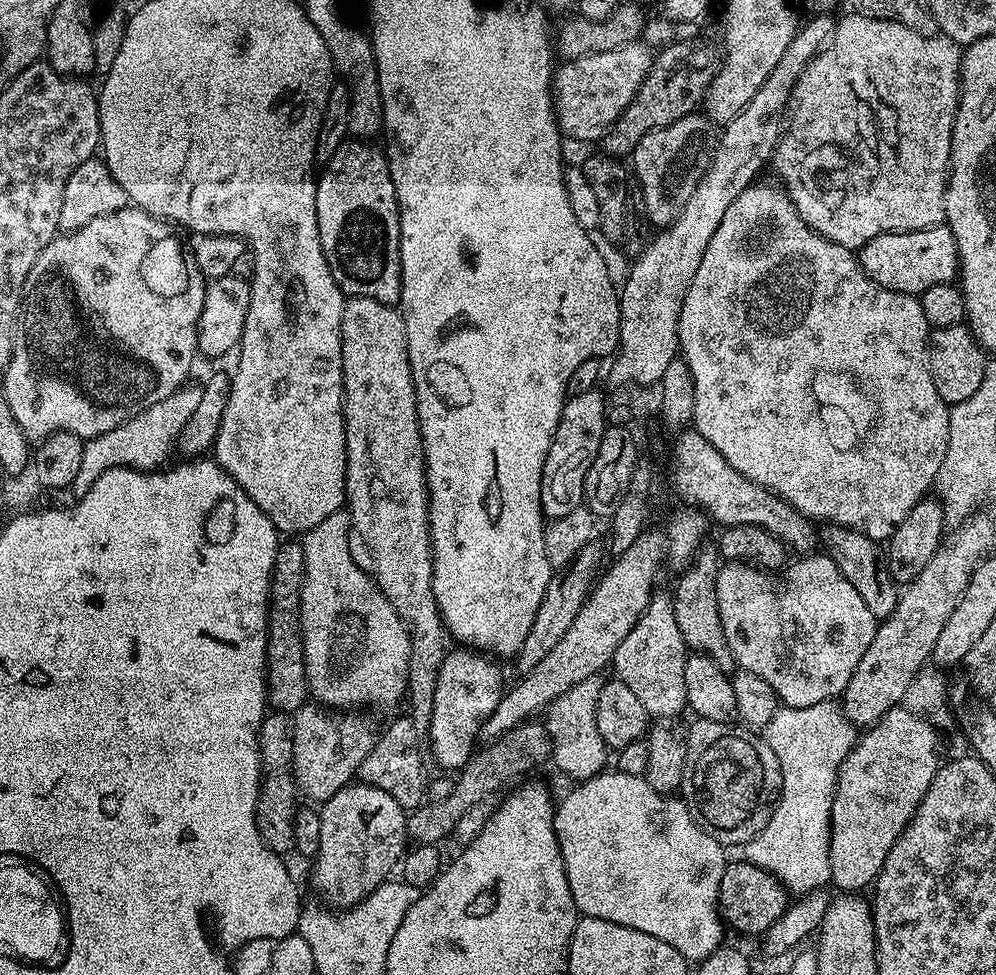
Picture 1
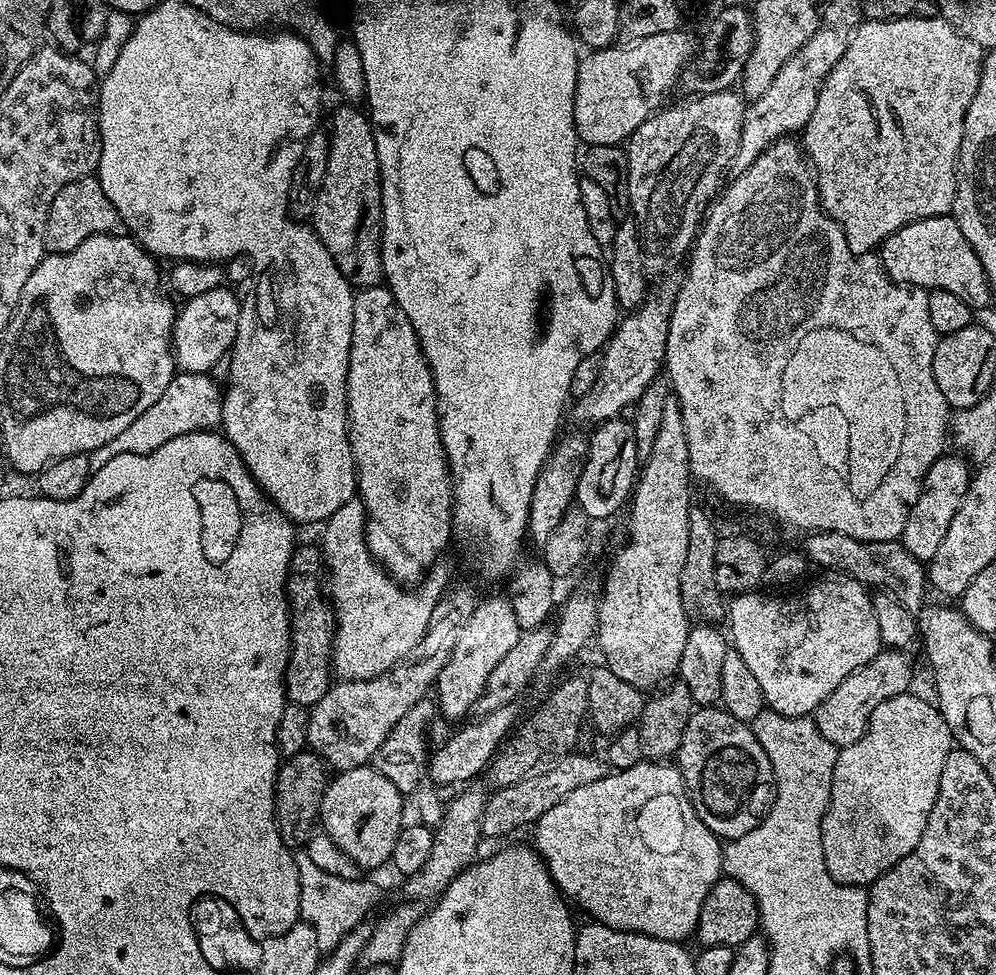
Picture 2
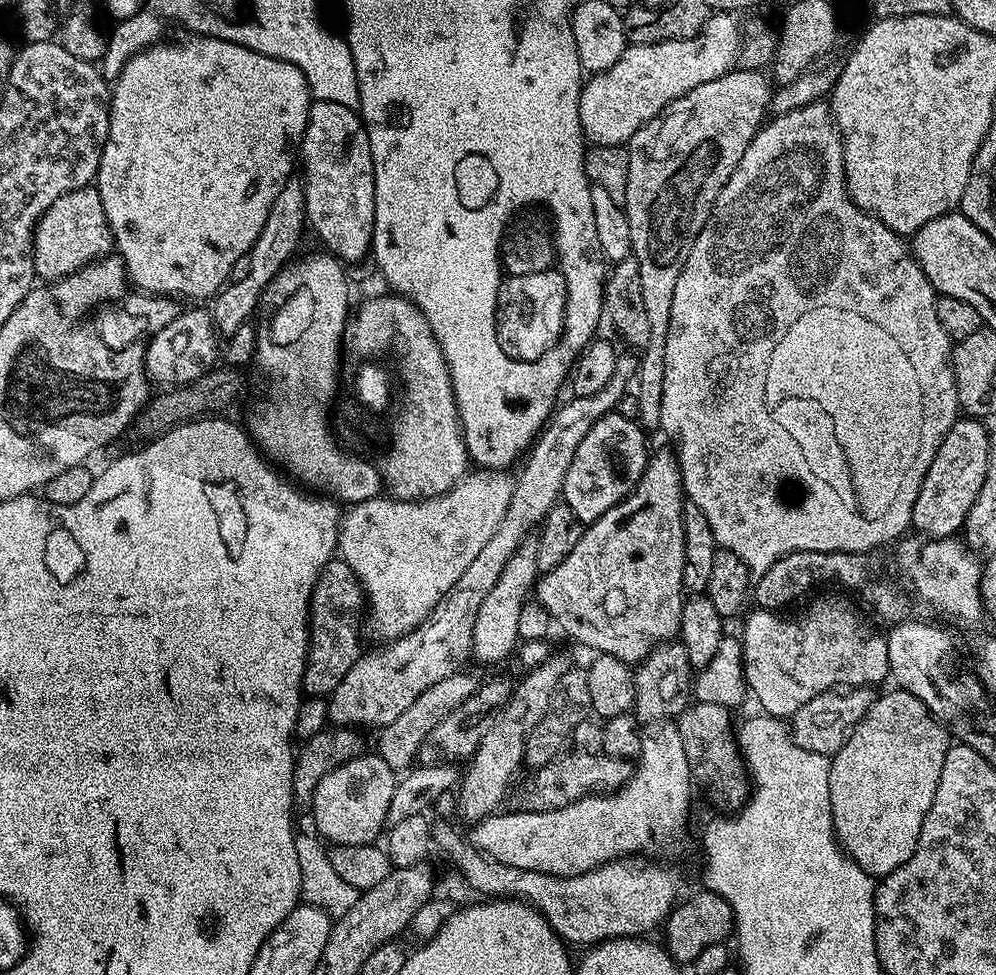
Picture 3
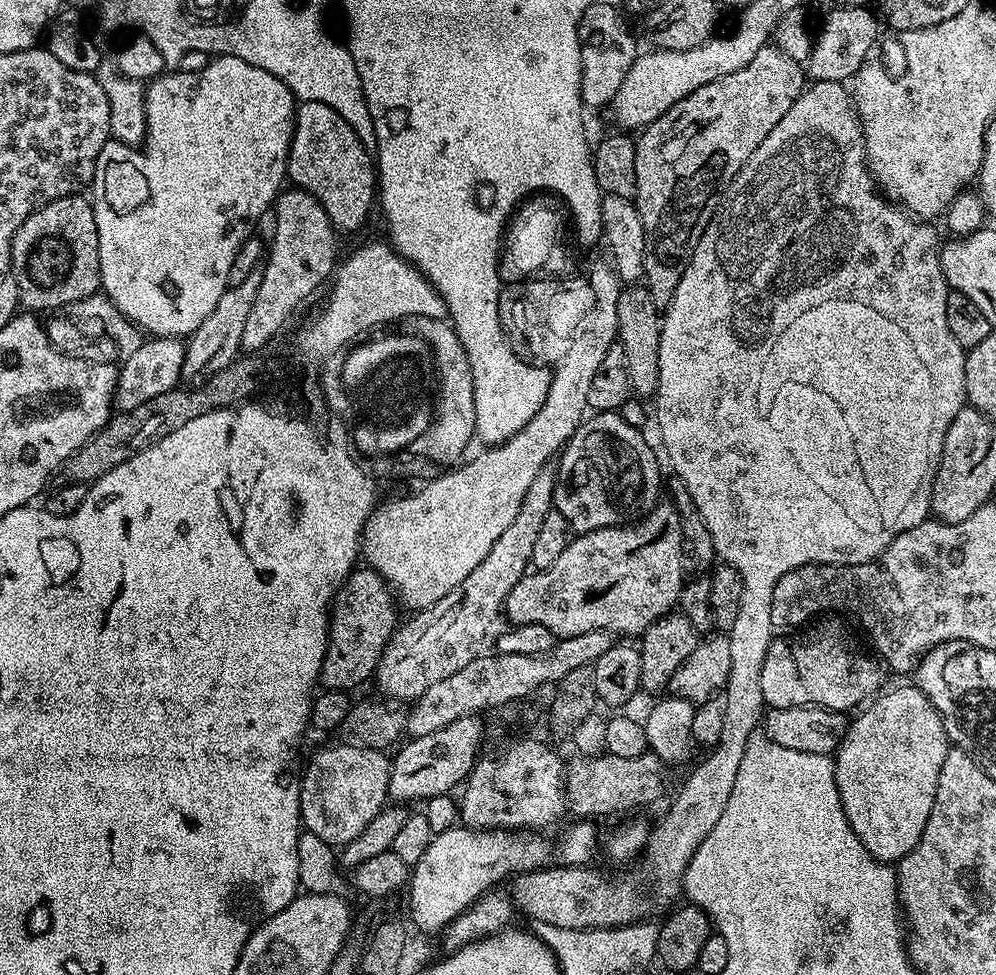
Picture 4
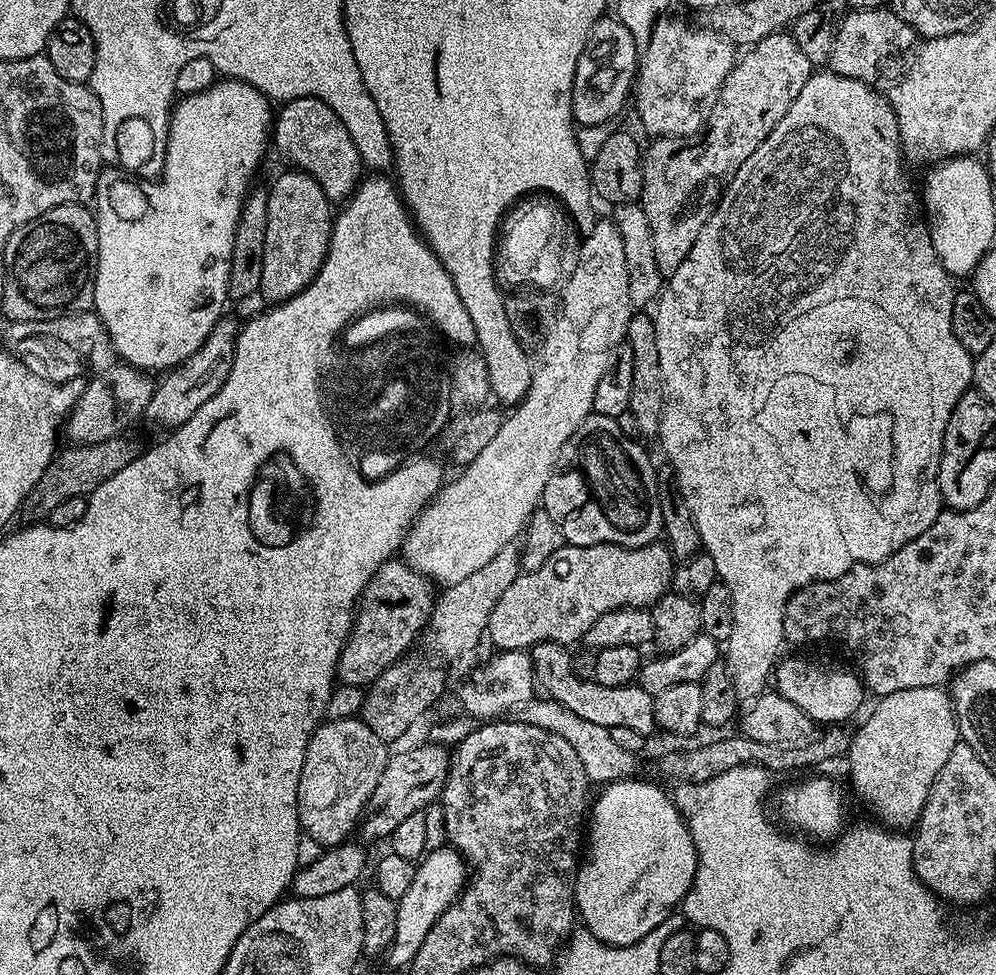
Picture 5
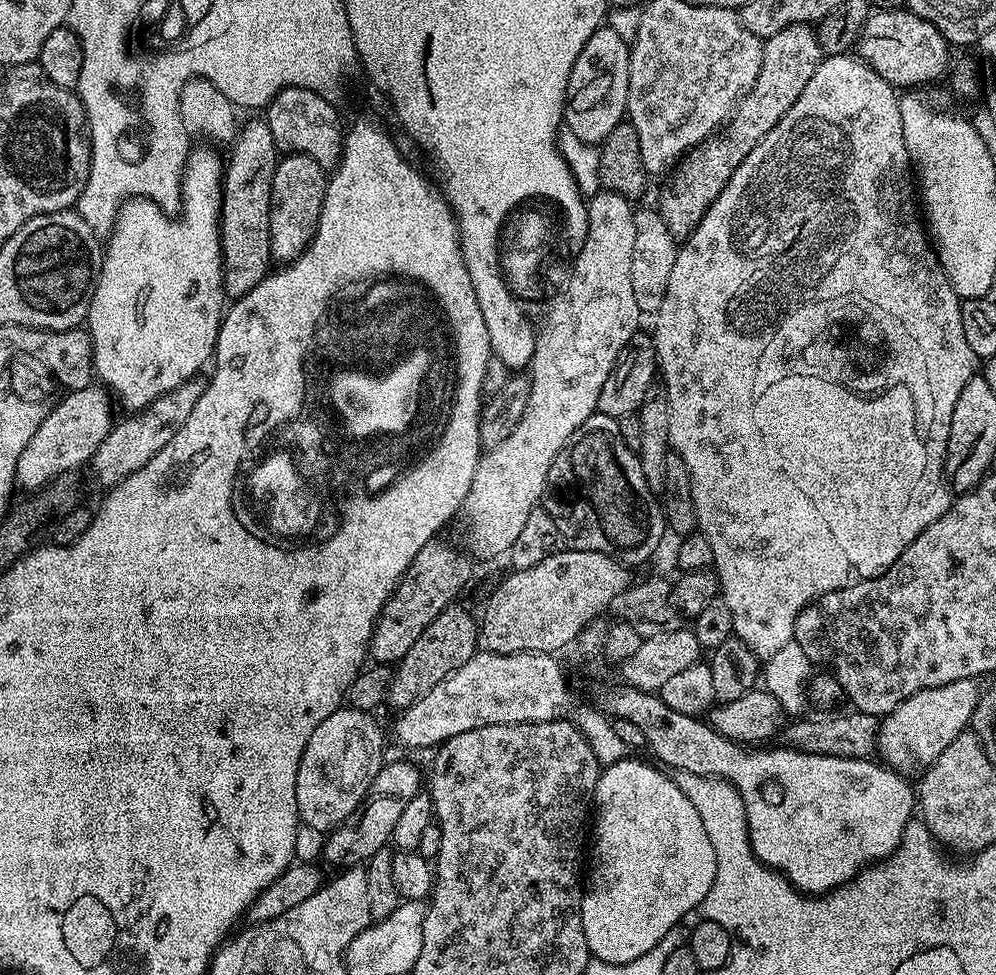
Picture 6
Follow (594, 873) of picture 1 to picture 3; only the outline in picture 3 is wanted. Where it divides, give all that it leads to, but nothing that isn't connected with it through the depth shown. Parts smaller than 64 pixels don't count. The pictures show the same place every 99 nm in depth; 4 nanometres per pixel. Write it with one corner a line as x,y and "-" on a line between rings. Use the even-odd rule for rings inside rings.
672,722
651,724
643,729
643,734
642,750
632,777
615,792
583,796
573,804
549,812
501,811
479,821
473,827
476,829
470,834
471,844
496,864
555,876
586,874
592,868
600,868
617,858
648,854
652,844
660,852
678,851
688,832
688,803
692,800
692,788
694,789
692,771
686,762
686,746
682,746
679,727

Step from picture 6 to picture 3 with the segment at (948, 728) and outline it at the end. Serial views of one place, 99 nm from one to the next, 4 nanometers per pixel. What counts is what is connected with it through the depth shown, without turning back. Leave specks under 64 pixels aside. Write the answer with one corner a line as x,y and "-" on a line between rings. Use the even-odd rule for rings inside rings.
891,691
886,693
885,696
877,695
873,699
870,710
866,710
866,714
856,724
856,728
850,734
850,738
842,746
842,750
838,750
836,755
831,757
829,766
830,810
832,811
832,825
836,831
836,843
844,849
844,853
854,863
862,866
862,870
866,870
866,874
873,878
889,876
891,872
898,870
898,866
902,866
902,862
906,862
910,858
910,854
914,854
914,850
918,846
918,838
922,834
922,822
926,822
926,814
934,802
934,794
938,790
938,782
942,778
942,762
946,758
950,747
949,741
944,741
944,736
946,737
944,725
932,717
930,710
925,704
918,702
918,698
914,698
914,694
909,692

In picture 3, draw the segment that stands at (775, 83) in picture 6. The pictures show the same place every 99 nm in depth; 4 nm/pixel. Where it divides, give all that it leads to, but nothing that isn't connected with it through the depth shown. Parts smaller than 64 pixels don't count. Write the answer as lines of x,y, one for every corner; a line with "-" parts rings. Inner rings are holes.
733,70
714,78
714,82
702,82
702,86
694,86
694,90
670,102
656,117
646,122
646,126
639,128
626,145
628,181
622,203
630,222
632,255
638,262
638,271
642,273
642,298
650,321
650,342
639,357
634,377
634,393
641,410
638,423
645,430
660,428
664,347
670,326
670,305
674,303
674,286
678,286
678,274
682,274
682,266
686,266
686,258
690,258
690,250
706,226
718,194
726,186
730,174
734,174
738,162
742,162
742,154
746,154
750,142
769,115
774,84
764,75
760,70

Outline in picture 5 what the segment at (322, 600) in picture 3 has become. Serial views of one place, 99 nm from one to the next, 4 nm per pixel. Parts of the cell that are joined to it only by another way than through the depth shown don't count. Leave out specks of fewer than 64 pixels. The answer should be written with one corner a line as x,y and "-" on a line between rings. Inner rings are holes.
403,559
387,560
374,574
374,578
364,588
364,594
360,597
359,605
354,613
352,633
344,644
336,667
339,683
361,686
373,684
382,674
382,670
386,670
401,659
411,649
408,647
415,640
419,641
424,629
428,627
428,620
432,617
432,608
436,604
437,595
437,589
432,581
427,580
421,572
414,571

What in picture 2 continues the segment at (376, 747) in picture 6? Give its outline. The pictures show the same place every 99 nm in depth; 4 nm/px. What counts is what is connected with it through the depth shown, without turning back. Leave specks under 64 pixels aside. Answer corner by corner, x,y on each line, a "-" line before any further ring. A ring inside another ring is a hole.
375,766
351,768
336,772
329,779
318,820
330,838
334,838
334,842
354,858
360,869
380,868
391,861
394,842
398,842
400,829
406,823
404,800
405,793
400,792
398,786
394,786
394,782
390,782
390,778

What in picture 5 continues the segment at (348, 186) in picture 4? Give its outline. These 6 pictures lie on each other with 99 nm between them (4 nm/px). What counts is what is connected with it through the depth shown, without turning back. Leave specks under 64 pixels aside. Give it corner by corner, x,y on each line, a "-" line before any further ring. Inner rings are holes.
313,96
286,100
279,105
274,116
274,148
292,163
289,165
295,171
310,174
330,201
346,202
362,179
362,165
354,138
350,138
346,126
342,126
342,118
338,118
326,102

